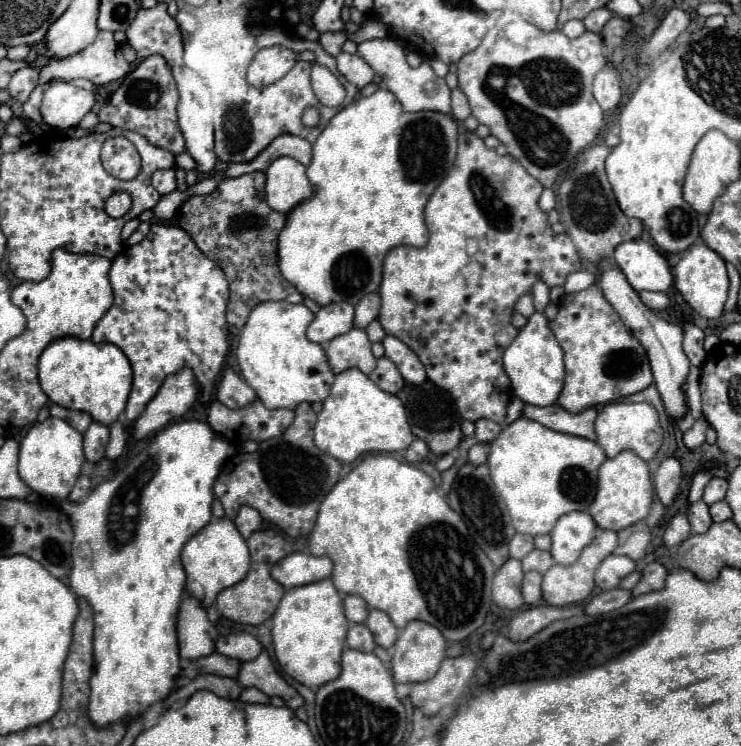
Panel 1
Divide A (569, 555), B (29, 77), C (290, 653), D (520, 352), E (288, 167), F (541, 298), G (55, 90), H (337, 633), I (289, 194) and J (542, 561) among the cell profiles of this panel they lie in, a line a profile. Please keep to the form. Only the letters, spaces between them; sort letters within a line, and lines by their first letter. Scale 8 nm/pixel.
A
B
C H
D
E I
F
G
J

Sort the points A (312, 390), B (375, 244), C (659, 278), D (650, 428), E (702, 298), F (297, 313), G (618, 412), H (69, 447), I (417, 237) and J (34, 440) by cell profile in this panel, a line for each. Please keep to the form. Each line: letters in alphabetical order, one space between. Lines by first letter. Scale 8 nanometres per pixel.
A F
B I
C
D G
E
H J

